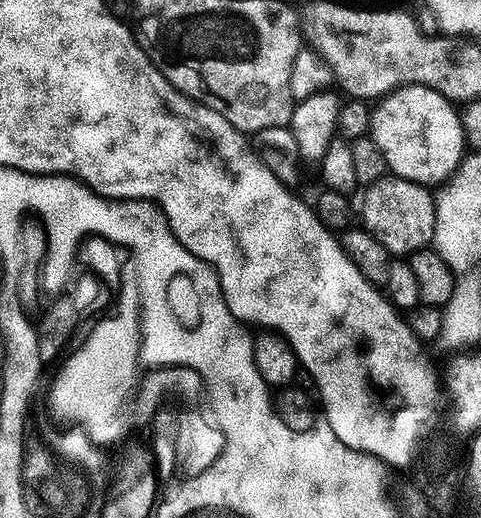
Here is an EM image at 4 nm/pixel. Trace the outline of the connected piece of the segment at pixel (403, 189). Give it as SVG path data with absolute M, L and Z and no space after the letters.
M385 175L373 185L363 190L364 202L359 202L358 217L363 228L367 229L386 251L393 255L411 255L432 245L436 202L433 194L425 186L414 183L405 177Z

